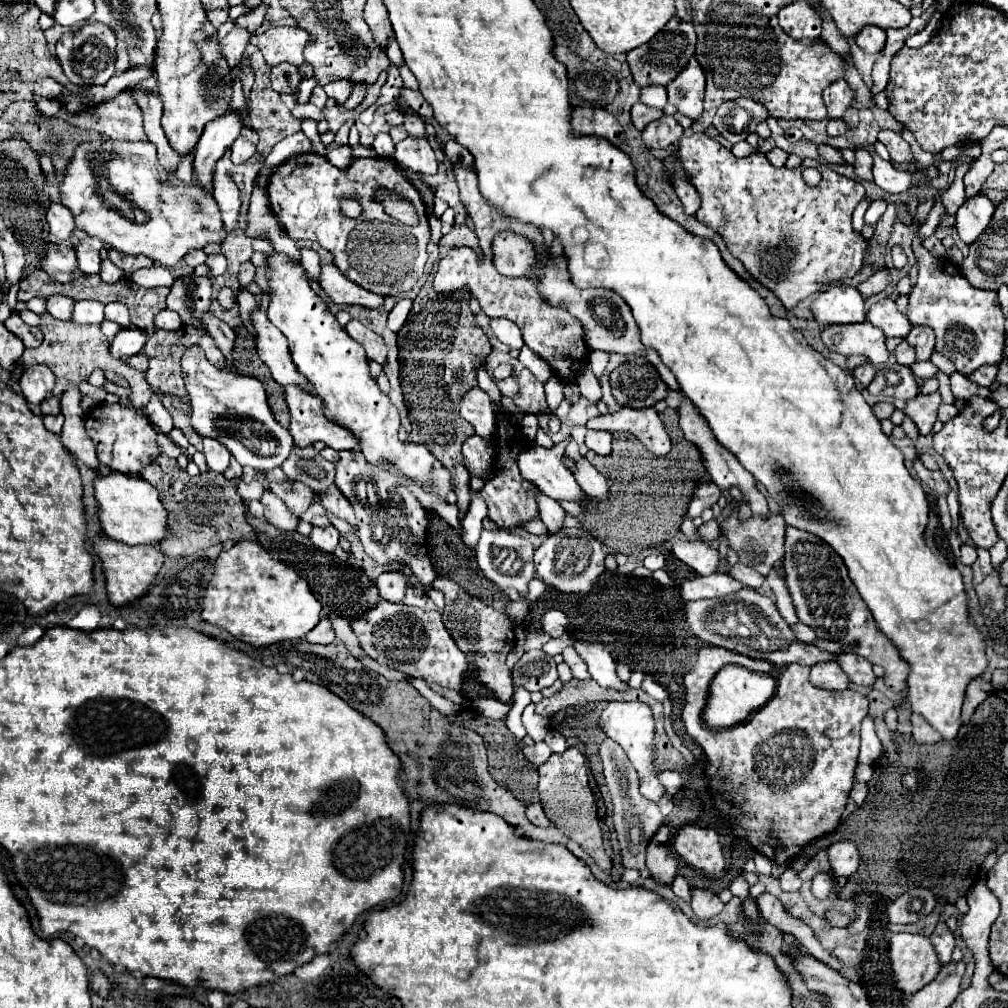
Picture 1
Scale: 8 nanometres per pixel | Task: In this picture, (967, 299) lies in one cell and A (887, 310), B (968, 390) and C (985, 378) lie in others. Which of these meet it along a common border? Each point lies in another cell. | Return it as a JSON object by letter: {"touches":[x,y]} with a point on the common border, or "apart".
{"A":{"touches":[908,319]},"B":{"touches":[962,373]},"C":{"touches":[983,365]}}

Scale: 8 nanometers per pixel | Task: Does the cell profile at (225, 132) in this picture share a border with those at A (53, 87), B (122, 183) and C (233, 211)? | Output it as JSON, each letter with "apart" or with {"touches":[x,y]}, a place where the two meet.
{"A":"apart","B":{"touches":[198,187]},"C":{"touches":[215,170]}}

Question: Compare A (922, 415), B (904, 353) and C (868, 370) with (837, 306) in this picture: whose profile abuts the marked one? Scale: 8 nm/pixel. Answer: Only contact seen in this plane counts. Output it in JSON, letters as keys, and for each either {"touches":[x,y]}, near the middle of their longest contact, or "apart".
{"A":"apart","B":"apart","C":"apart"}

